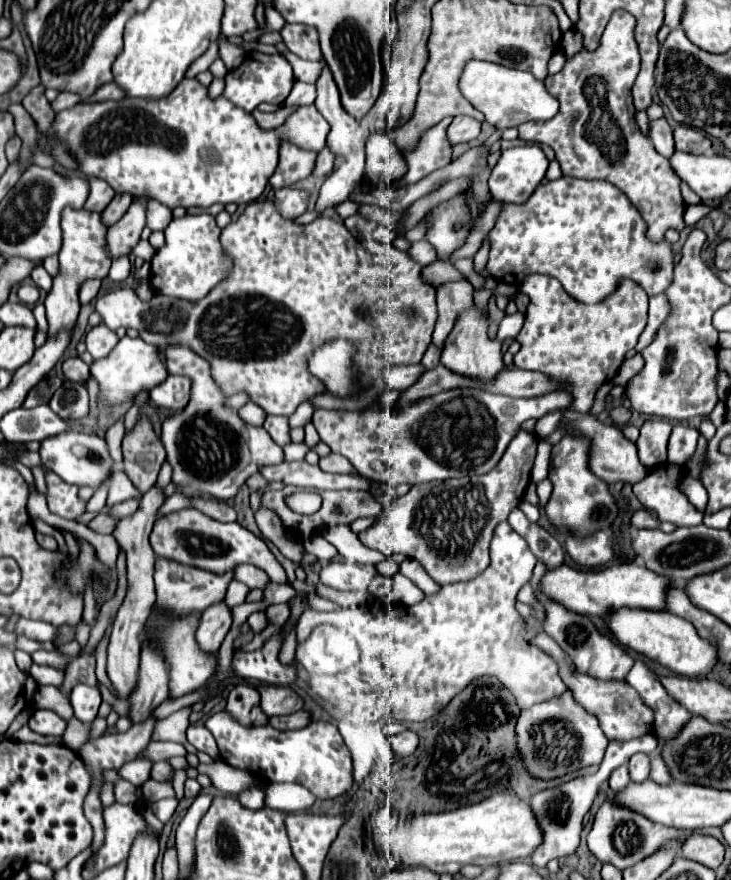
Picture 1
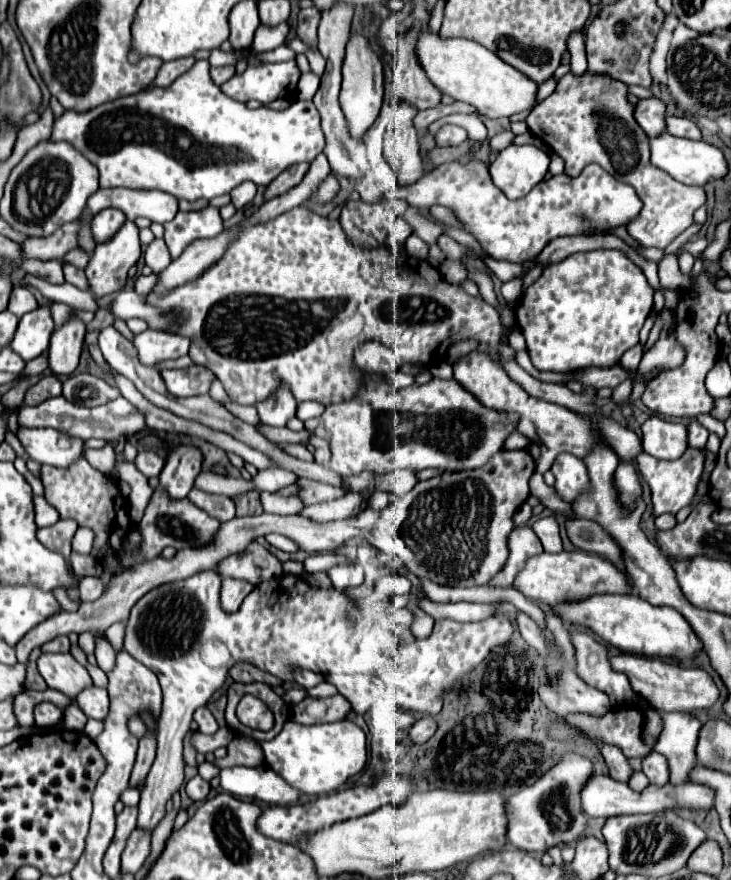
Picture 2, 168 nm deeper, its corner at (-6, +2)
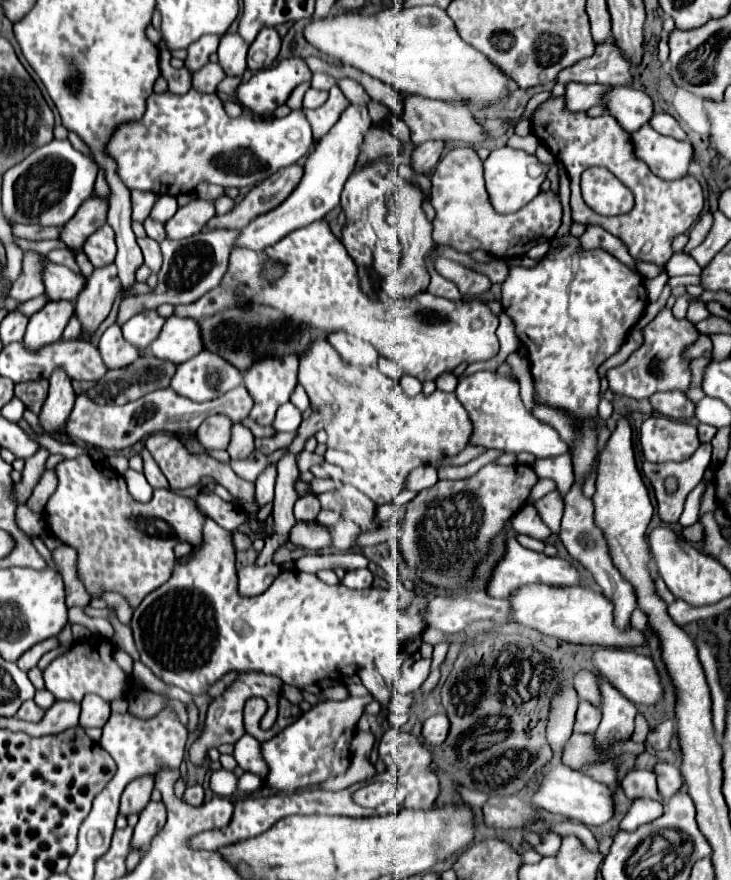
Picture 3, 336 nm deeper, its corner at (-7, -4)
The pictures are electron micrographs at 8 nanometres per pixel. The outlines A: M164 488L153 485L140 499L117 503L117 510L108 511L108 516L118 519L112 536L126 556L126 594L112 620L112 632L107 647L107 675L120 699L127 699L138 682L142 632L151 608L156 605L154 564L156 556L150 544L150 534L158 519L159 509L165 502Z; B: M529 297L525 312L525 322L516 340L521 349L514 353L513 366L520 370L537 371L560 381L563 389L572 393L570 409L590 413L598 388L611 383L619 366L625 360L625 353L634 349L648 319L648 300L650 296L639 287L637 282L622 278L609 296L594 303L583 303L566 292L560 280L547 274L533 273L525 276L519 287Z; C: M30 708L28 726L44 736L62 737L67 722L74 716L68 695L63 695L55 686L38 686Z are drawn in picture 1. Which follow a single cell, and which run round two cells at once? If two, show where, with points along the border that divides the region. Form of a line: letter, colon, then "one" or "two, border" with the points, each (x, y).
A: two, border (140, 499), (135, 511), (118, 519)
B: one
C: two, border (31, 709), (52, 709), (66, 722)

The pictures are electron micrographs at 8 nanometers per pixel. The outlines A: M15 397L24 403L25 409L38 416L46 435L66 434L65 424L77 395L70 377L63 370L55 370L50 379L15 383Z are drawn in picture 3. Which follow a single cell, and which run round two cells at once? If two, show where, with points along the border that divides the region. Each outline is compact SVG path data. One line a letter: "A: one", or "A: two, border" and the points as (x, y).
A: two, border (49, 379), (45, 400), (37, 415)

